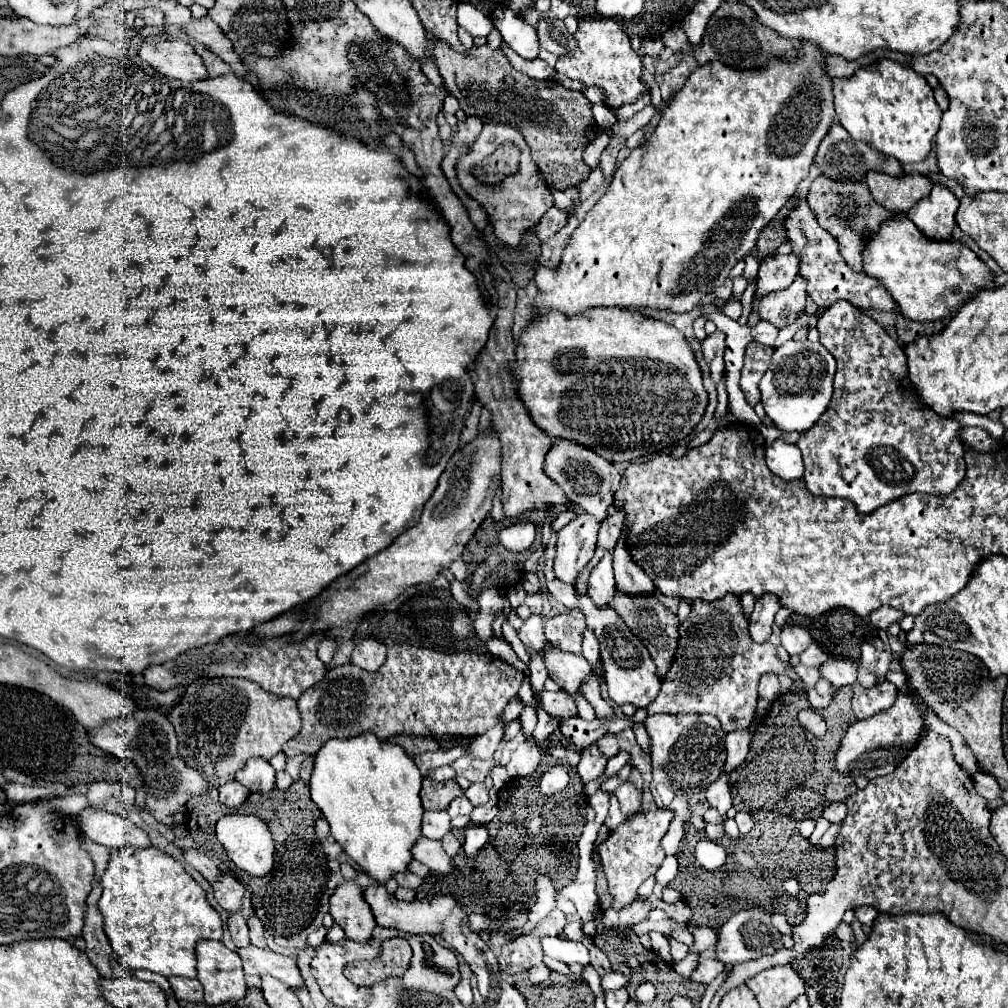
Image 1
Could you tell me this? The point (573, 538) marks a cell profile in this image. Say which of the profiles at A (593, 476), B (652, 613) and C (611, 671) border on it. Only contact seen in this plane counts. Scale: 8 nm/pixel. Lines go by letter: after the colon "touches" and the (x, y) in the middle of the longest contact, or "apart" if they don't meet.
A: touches (593, 515)
B: apart
C: touches (564, 583)

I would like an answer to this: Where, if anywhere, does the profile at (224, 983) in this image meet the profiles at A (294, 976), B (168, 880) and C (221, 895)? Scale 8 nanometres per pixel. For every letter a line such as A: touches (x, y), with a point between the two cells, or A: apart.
A: touches (241, 962)
B: touches (195, 952)
C: apart

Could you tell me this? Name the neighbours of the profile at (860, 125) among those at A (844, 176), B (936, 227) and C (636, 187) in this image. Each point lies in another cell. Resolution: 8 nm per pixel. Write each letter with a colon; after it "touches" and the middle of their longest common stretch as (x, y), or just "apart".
A: touches (858, 139)
B: apart
C: touches (833, 100)

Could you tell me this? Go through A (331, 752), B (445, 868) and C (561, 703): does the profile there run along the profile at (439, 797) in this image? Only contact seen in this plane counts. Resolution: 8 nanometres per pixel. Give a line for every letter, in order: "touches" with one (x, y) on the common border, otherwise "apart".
A: touches (419, 794)
B: apart
C: apart

